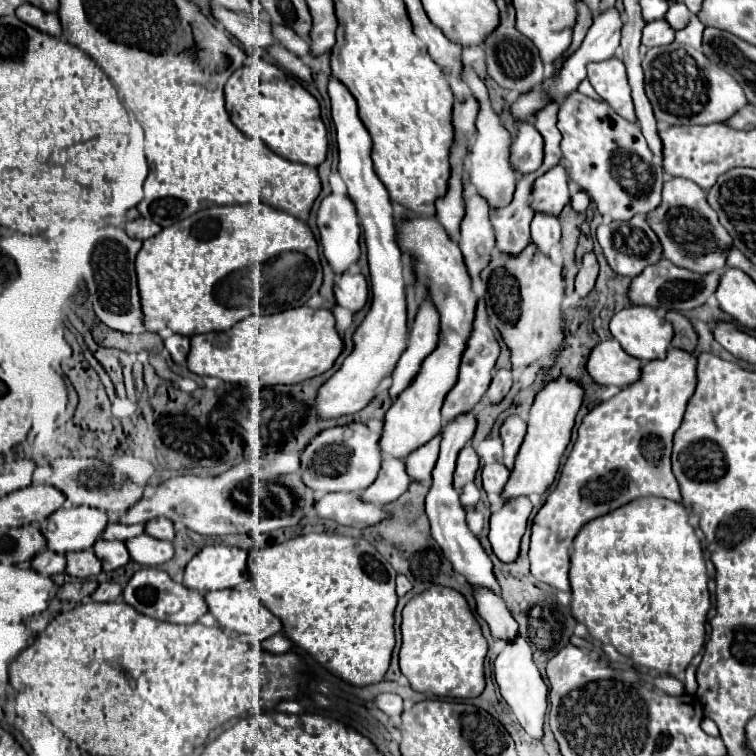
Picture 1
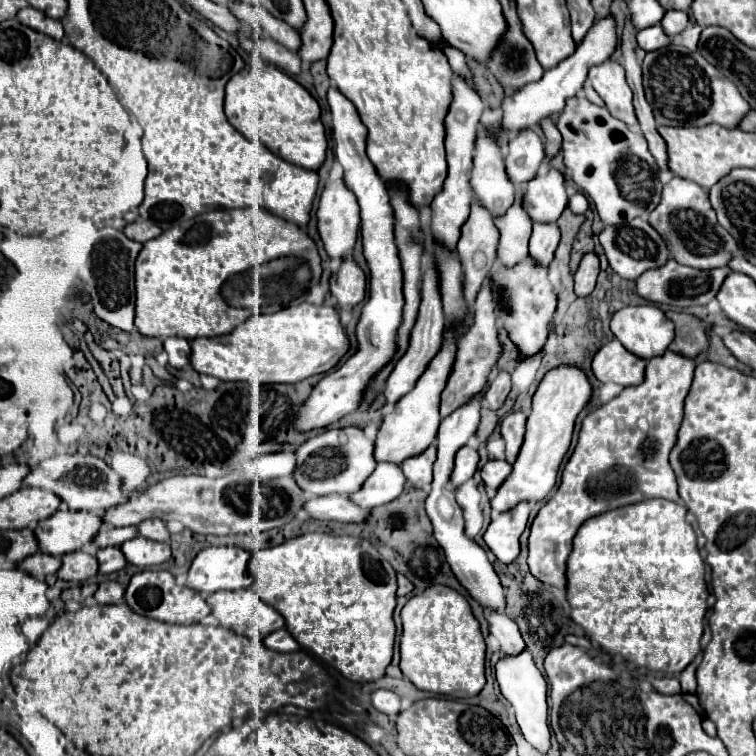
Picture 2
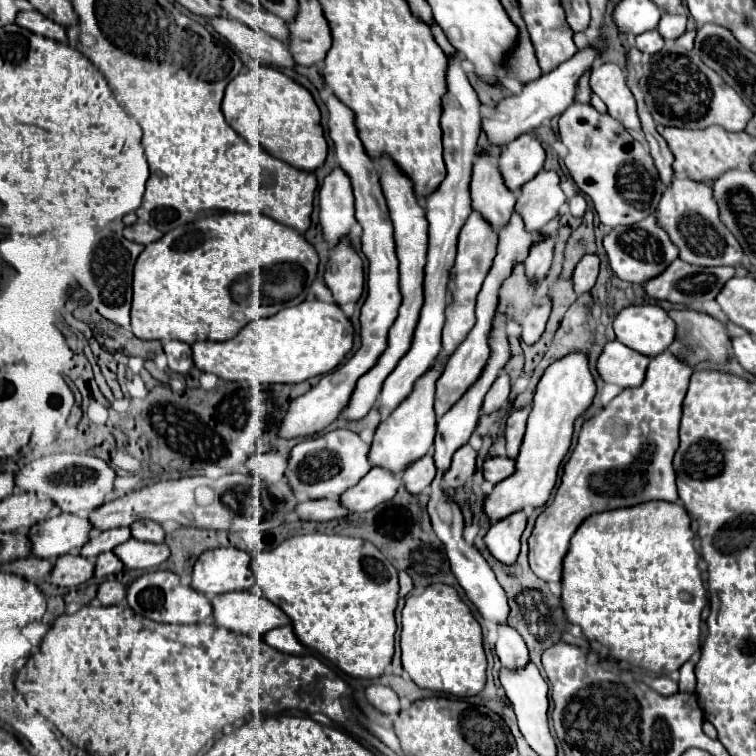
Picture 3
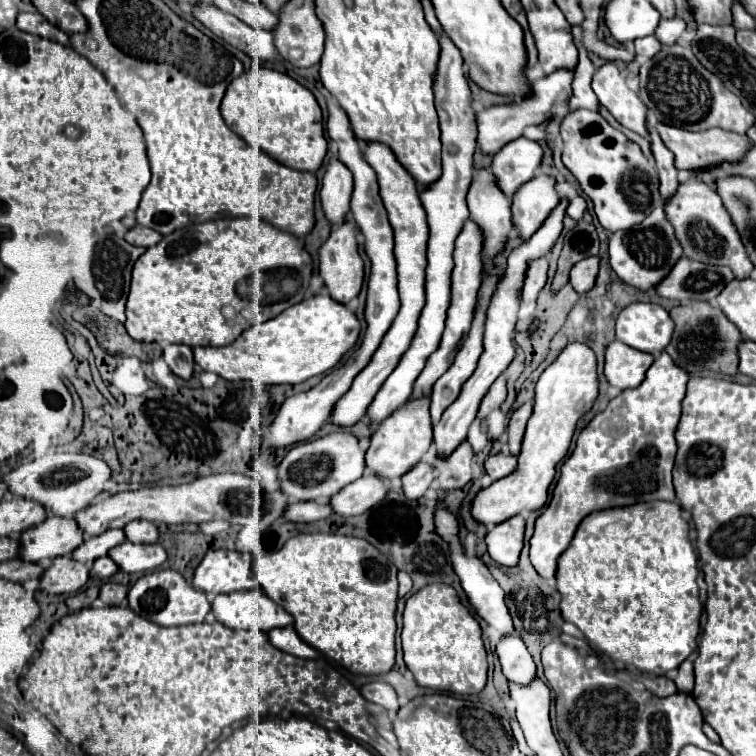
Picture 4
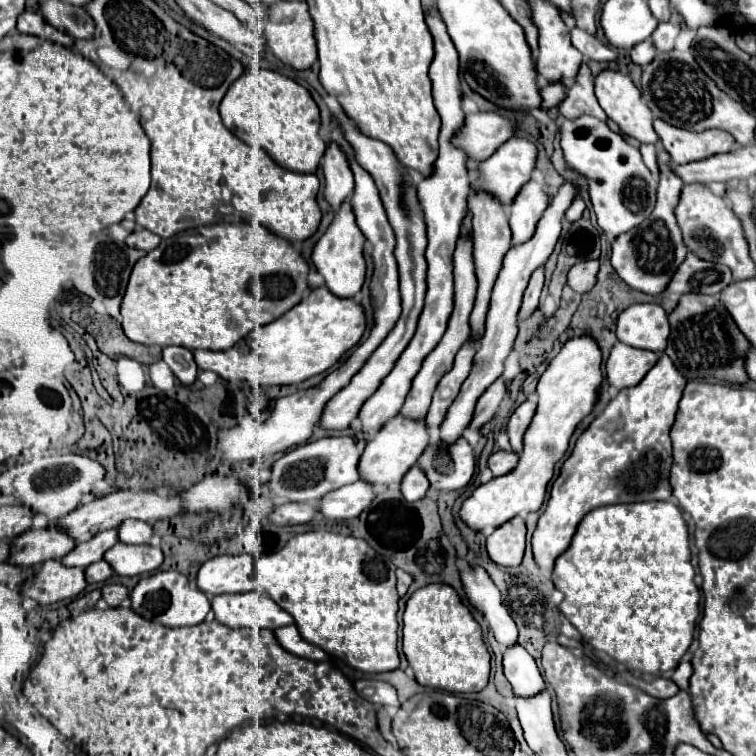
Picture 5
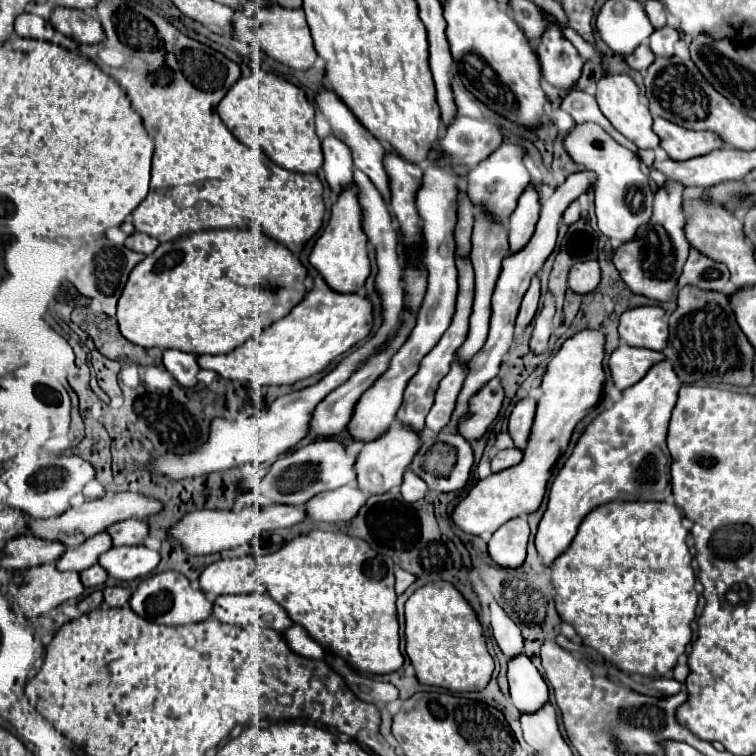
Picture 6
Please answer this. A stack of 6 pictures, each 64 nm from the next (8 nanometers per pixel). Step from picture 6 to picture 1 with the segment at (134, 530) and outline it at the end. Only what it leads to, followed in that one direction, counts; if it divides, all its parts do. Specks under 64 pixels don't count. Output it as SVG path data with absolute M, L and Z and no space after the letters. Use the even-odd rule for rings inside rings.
M154 518L150 522L146 522L146 534L158 538L158 540L167 540L172 542L174 540L174 524L166 518Z

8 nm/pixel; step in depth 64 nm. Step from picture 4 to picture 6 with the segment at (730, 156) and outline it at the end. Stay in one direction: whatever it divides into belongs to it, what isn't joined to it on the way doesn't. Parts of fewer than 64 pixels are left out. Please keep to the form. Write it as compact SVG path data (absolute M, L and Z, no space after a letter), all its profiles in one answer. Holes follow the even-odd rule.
M654 118L654 132L660 138L660 146L676 162L710 154L716 148L724 148L724 140L720 136L714 136L714 132L686 130L682 126L666 122L664 118Z

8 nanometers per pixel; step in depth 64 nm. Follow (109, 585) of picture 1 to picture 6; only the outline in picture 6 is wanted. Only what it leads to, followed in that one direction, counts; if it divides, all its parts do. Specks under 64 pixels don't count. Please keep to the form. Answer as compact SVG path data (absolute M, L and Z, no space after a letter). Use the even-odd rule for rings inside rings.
M106 586L104 588L104 602L110 608L120 608L130 600L130 592L122 586Z

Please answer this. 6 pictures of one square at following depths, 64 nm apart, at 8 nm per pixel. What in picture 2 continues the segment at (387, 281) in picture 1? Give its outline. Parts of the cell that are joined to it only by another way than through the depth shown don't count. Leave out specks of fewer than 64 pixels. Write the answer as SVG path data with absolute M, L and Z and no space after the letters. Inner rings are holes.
M330 86L328 90L328 104L332 110L332 130L336 142L336 158L344 168L344 182L354 192L360 204L360 220L362 220L362 244L364 244L364 258L370 268L370 298L362 310L360 322L356 326L356 340L358 352L352 354L336 372L324 376L316 388L312 390L310 398L300 406L294 416L294 426L300 432L308 432L312 428L326 428L328 424L340 420L342 416L358 410L364 392L370 380L388 364L392 362L398 344L398 328L402 322L402 266L398 258L398 248L394 242L394 214L390 206L390 196L386 184L380 180L374 164L366 156L366 126L362 124L354 104L338 92L338 88Z

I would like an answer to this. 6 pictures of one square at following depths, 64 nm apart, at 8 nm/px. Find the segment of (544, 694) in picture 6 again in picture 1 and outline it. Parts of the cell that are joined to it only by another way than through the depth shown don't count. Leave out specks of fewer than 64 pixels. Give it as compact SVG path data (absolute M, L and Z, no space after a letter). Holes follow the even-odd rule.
M472 586L472 594L476 600L476 610L482 620L488 622L492 634L500 640L512 640L518 634L518 624L508 612L502 596L482 586Z

